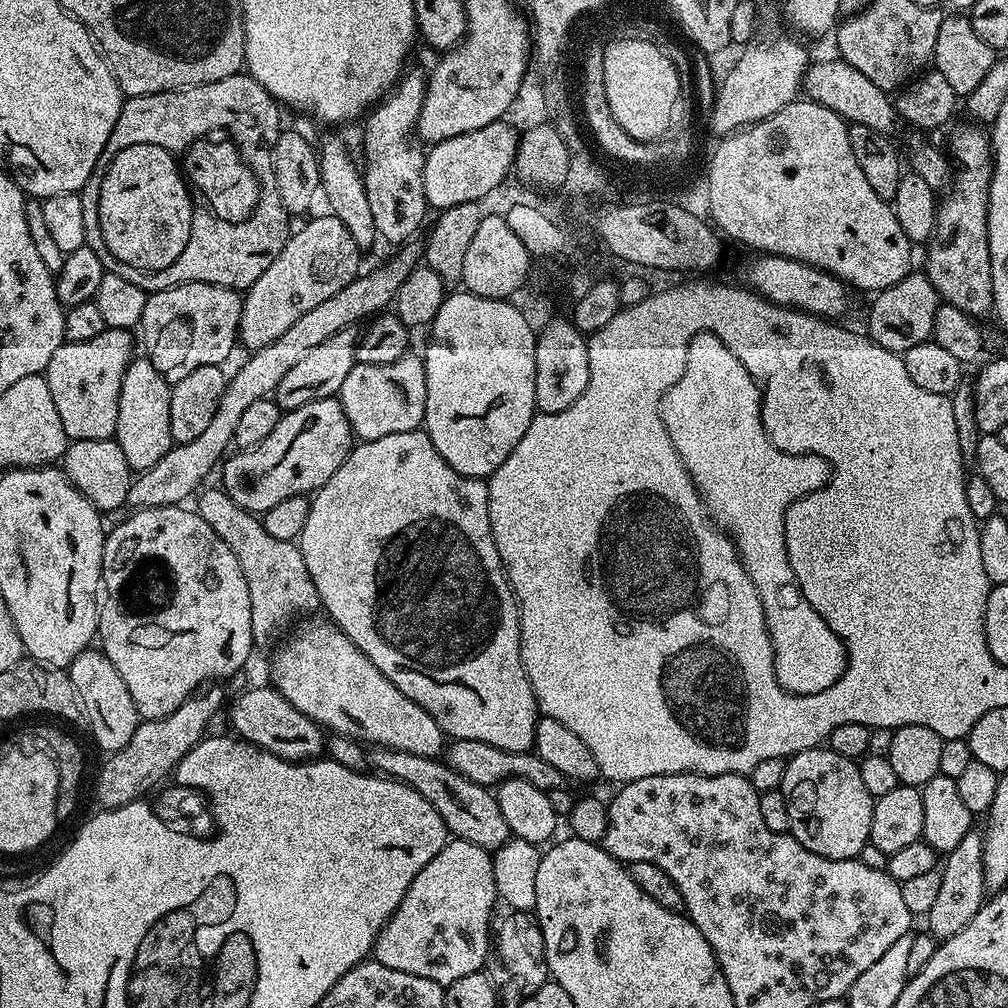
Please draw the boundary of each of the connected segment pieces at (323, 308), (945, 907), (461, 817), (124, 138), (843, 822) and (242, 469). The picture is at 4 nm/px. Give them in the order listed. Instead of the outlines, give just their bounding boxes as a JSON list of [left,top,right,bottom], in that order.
[[127,246,422,510],[926,830,986,942],[367,746,510,854],[79,74,281,258],[782,746,874,860],[222,396,353,514]]

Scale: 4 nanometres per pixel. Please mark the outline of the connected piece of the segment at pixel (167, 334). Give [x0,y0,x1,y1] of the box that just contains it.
[138,282,242,386]

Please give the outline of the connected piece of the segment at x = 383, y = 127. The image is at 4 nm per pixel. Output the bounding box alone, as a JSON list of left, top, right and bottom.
[362,71,430,246]

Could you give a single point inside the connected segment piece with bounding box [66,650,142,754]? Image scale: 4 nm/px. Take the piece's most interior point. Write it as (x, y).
(112, 717)

